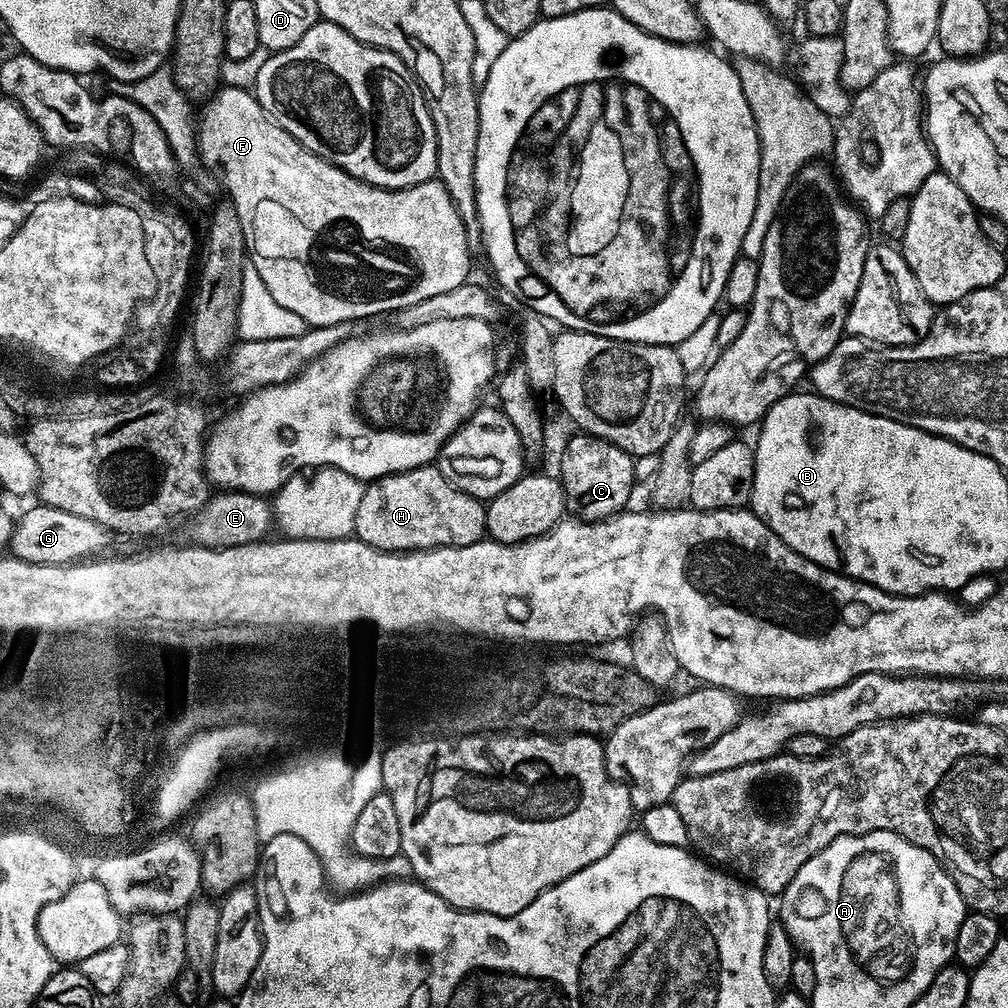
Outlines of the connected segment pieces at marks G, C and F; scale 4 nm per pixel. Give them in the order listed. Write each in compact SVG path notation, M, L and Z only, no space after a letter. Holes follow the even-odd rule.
M33 503L33 508L15 517L10 552L15 559L31 564L74 564L97 557L108 544L110 533L90 518L78 518L70 510L58 510L49 504Z
M575 435L569 438L560 456L558 471L567 511L581 520L604 520L608 516L620 515L629 507L628 499L632 496L632 484L636 480L632 469L634 457L597 436Z
M221 87L212 93L210 99L205 103L209 104L201 110L200 116L198 112L199 163L204 168L208 167L209 173L217 172L220 175L220 180L224 183L225 190L228 191L227 199L238 210L238 218L242 222L242 230L248 247L247 255L252 258L262 276L262 281L266 282L266 287L270 290L271 297L279 305L284 306L293 314L298 314L308 326L325 328L335 324L348 324L353 322L352 320L364 320L367 316L378 315L379 312L399 313L402 308L414 306L426 298L434 298L434 294L446 294L446 290L454 290L454 286L462 286L469 279L468 271L472 268L474 252L468 247L466 228L462 218L458 218L458 210L454 210L454 202L440 179L433 178L409 188L379 188L373 184L362 182L348 172L343 172L336 164L331 164L329 160L323 160L318 154L314 154L306 146L298 143L285 128L278 126L278 122L257 102L255 95L249 89L247 92L244 88L223 88ZM372 244L380 244L380 252L384 255L380 260L382 279L390 279L399 270L401 256L405 266L416 271L416 281L406 285L405 288L399 288L398 285L392 284L389 286L388 292L372 292Z

